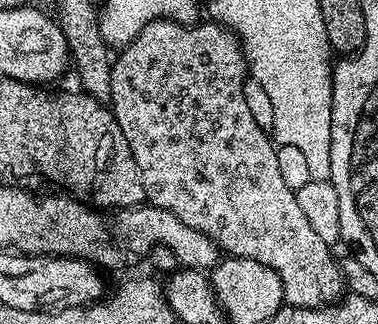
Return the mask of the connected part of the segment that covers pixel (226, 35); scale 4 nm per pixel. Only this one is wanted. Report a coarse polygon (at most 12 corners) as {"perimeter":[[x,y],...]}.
{"perimeter":[[217,22],[111,64],[150,205],[330,306],[332,247],[245,105]]}

